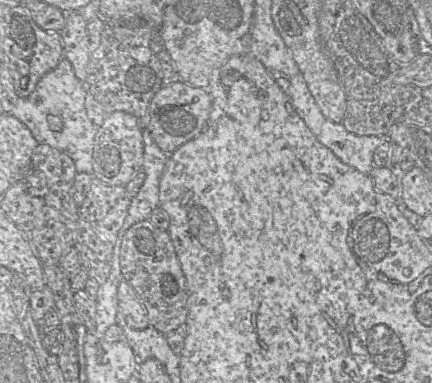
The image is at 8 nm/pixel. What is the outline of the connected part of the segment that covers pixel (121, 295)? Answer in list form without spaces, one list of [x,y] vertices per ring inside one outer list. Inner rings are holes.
[[[125,279],[120,282],[117,293],[119,311],[126,323],[136,330],[149,327],[147,311],[134,288]]]

